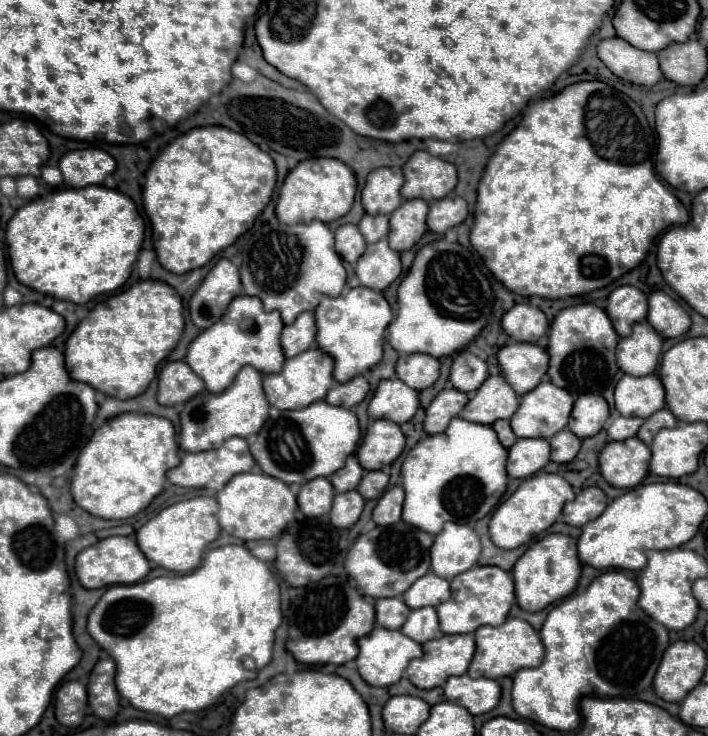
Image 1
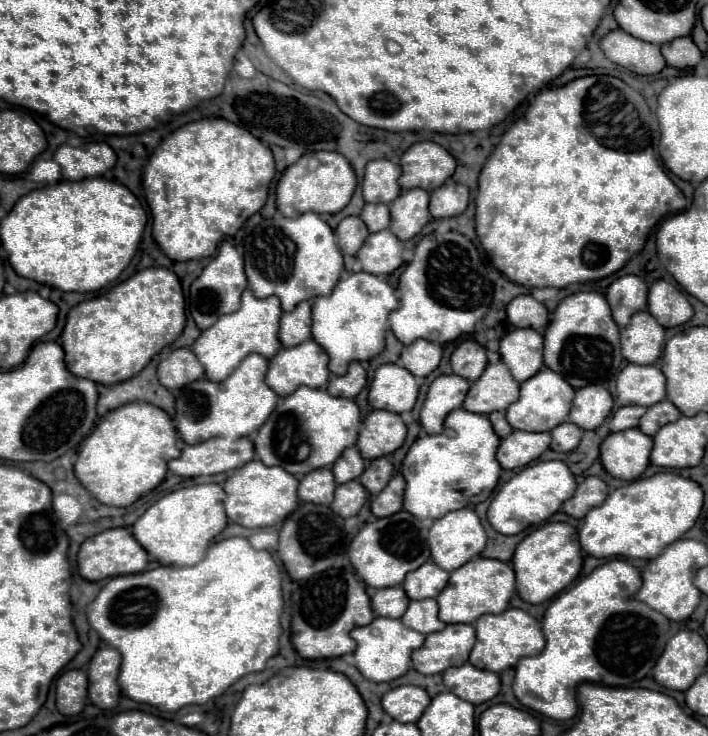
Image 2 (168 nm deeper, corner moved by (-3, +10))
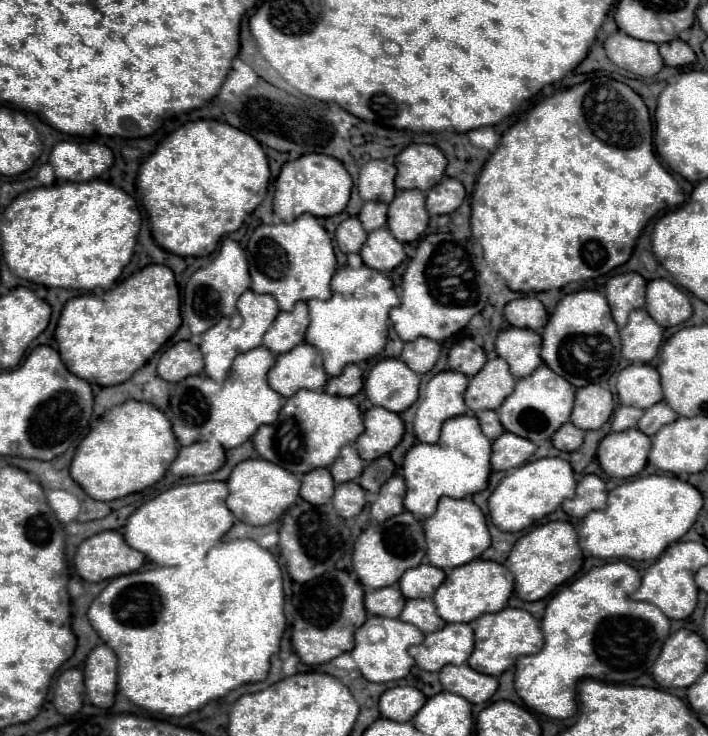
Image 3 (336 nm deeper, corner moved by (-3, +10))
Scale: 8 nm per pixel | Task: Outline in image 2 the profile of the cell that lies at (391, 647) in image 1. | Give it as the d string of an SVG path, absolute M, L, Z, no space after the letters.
M377 616L367 626L353 628L351 638L357 642L355 666L371 682L389 682L389 680L403 676L411 666L411 652L415 648L421 648L423 642L425 642L423 634L407 628L401 620L383 618L383 616Z

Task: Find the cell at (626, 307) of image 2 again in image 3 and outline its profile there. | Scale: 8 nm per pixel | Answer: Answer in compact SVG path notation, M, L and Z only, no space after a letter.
M637 272L617 274L605 286L605 296L613 314L613 320L619 328L627 324L627 316L635 308L643 308L645 304L645 288L647 280Z

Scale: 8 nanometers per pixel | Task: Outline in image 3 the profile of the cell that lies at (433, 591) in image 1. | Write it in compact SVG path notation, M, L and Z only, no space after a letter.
M421 564L417 568L409 568L401 580L399 590L405 598L431 598L439 584L445 580L445 572L431 564Z

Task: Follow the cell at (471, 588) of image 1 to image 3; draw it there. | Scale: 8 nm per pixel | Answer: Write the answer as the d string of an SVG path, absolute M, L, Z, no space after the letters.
M473 560L469 564L451 568L443 580L443 584L437 588L433 602L437 606L439 616L445 622L473 622L475 618L487 614L487 612L499 612L505 608L511 592L513 592L513 576L511 572L497 562L491 560Z

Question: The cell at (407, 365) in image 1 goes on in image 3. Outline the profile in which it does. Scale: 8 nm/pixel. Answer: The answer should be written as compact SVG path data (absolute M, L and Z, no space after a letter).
M417 338L413 342L407 342L403 352L401 352L401 360L417 374L425 374L429 372L437 358L439 358L439 344L435 340L427 340L427 338Z

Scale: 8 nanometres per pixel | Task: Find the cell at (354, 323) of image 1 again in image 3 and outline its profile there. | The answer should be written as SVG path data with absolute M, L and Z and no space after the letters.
M343 266L335 272L333 282L331 282L331 290L333 296L325 302L321 300L309 300L309 328L305 334L305 342L315 346L321 354L323 354L323 366L325 372L329 376L339 376L339 372L343 372L343 368L347 364L359 364L363 360L369 360L377 354L383 352L385 342L387 342L387 320L389 320L389 312L391 308L399 306L399 296L393 290L393 282L379 270L361 266L361 268L351 268L351 266Z

